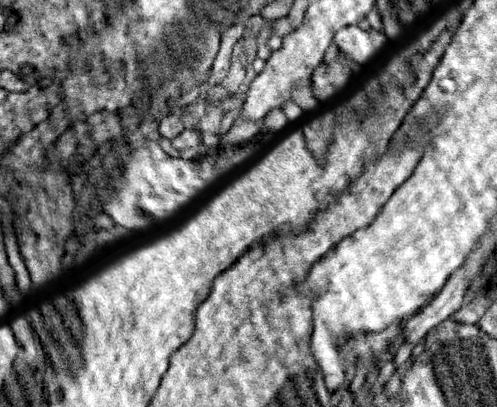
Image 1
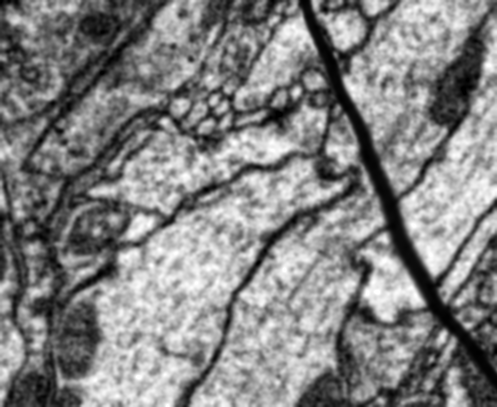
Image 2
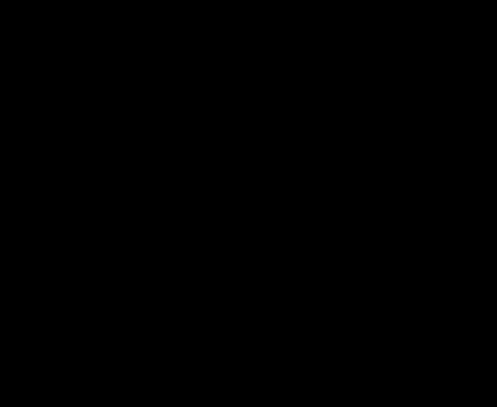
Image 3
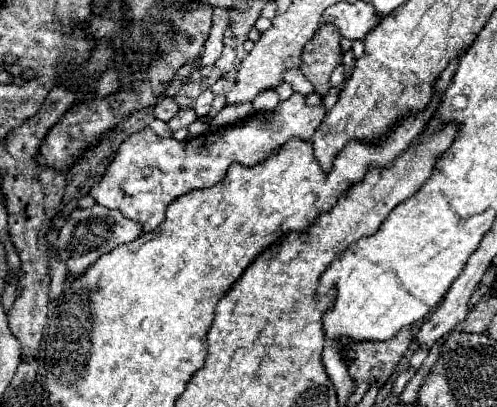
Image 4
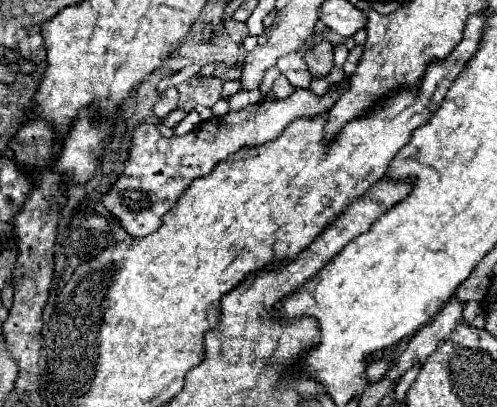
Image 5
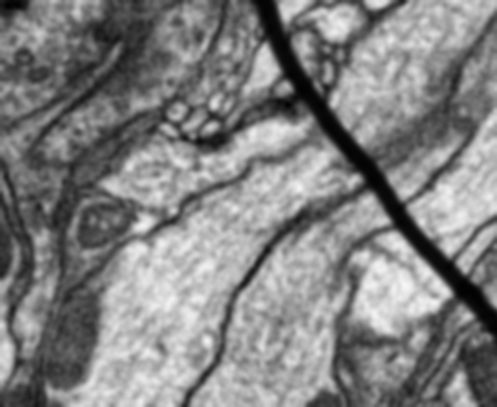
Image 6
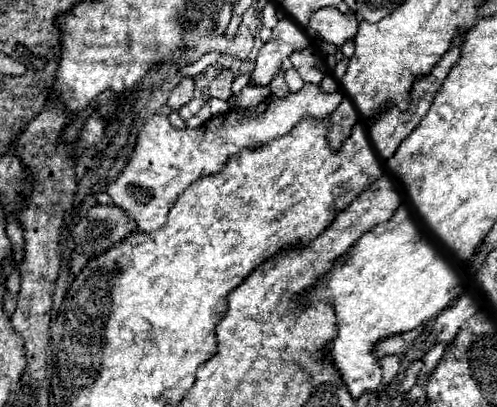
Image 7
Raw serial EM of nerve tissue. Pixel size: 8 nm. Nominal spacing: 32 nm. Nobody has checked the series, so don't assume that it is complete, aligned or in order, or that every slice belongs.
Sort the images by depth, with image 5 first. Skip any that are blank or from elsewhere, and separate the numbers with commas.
5, 7, 1, 4, 6, 2

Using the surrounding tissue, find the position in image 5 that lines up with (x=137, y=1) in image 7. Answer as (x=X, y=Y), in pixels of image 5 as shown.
(x=118, y=14)

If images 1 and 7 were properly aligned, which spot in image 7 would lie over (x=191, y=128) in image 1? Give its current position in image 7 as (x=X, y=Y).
(x=200, y=97)

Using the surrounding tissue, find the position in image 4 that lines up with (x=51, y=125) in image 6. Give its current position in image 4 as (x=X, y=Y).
(x=45, y=133)

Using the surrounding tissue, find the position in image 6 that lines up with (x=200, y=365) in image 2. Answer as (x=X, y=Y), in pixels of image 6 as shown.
(x=200, y=367)

